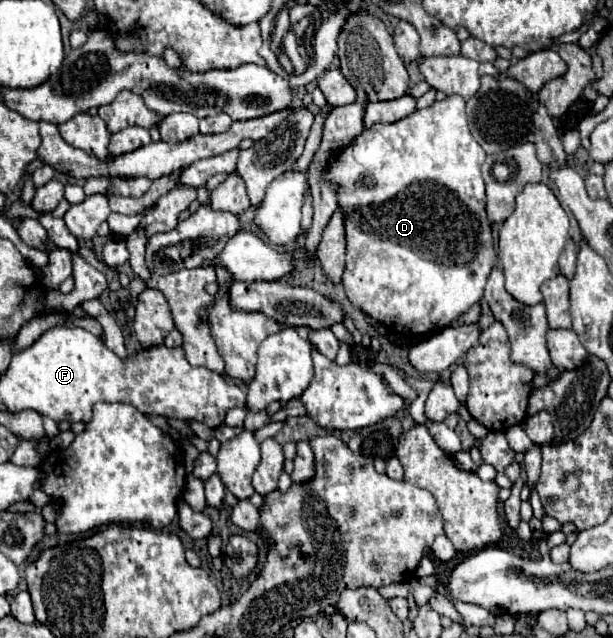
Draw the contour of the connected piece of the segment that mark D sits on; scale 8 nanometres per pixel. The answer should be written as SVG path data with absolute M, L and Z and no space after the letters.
M451 95L445 101L435 101L429 109L417 109L415 113L411 113L409 117L397 123L375 125L373 129L363 129L363 133L339 153L337 161L329 167L325 177L339 185L339 205L345 207L347 263L345 263L345 273L343 273L343 285L353 305L357 305L363 313L369 313L373 319L377 319L387 329L411 331L411 333L423 335L423 333L437 329L439 325L447 327L451 321L455 321L459 315L463 315L471 305L475 305L483 297L485 283L489 279L493 263L497 261L495 249L493 249L491 223L487 221L487 213L485 213L485 183L481 177L481 163L485 161L485 157L487 157L485 151L473 139L467 127L465 101L459 95Z

